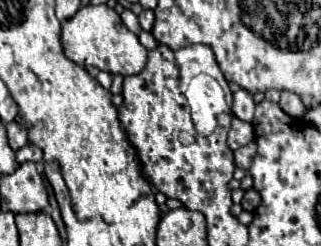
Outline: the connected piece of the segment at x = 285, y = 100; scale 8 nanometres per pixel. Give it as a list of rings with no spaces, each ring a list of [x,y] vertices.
[[[283,90],[281,92],[281,102],[279,102],[279,106],[289,114],[289,116],[293,116],[293,118],[301,118],[303,114],[305,114],[305,104],[303,104],[303,100],[301,100],[301,96],[297,96],[295,92],[289,92],[289,90]]]

